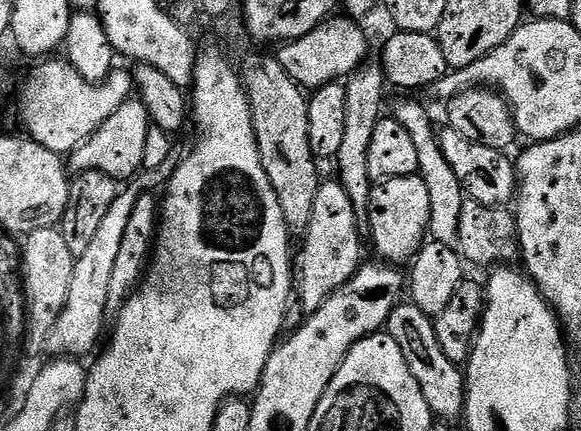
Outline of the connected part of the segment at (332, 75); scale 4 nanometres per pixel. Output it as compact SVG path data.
M336 17L324 20L300 39L283 43L276 52L279 64L303 89L322 88L348 78L369 57L368 38L362 26L351 17Z

